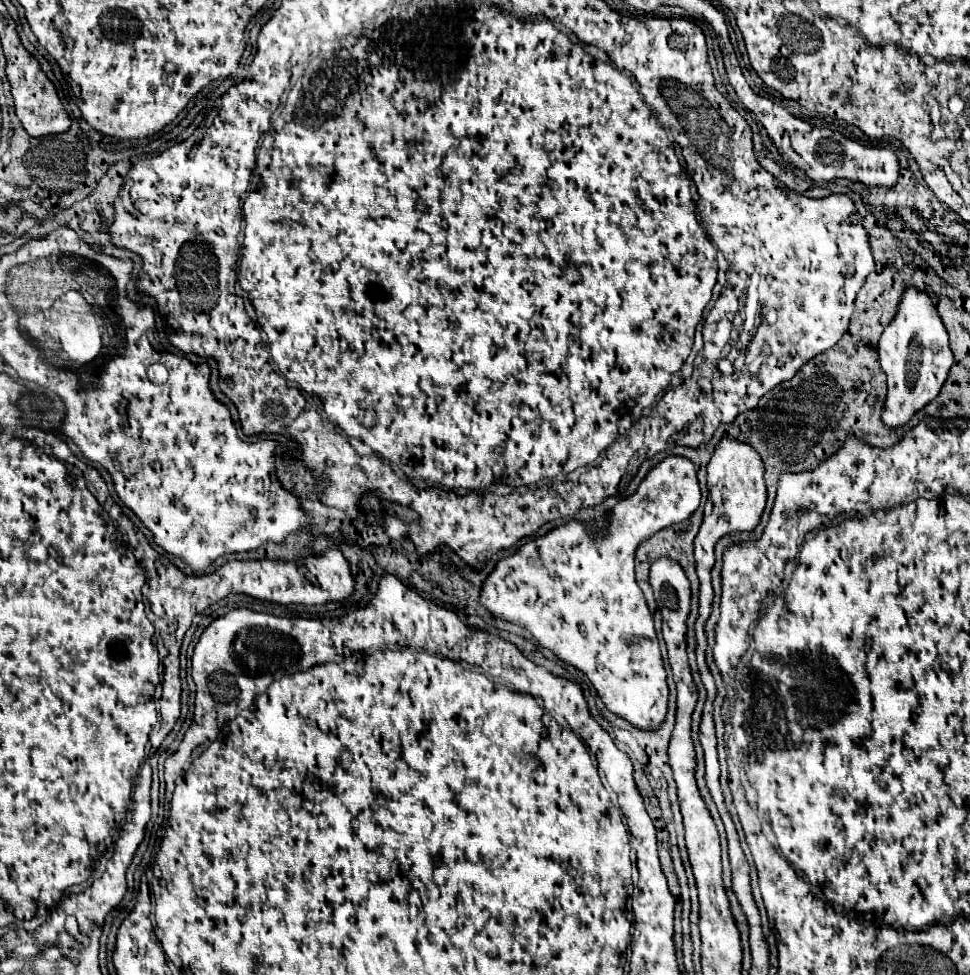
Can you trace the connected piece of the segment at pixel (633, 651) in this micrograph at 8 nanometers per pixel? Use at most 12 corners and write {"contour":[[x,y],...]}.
{"contour":[[657,463],[599,537],[569,521],[501,559],[479,603],[659,729],[667,683],[635,551],[699,507]]}

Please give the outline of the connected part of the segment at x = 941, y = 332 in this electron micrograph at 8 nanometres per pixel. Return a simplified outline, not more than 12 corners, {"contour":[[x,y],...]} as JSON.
{"contour":[[907,287],[877,346],[883,423],[939,395],[953,353],[927,293]]}

